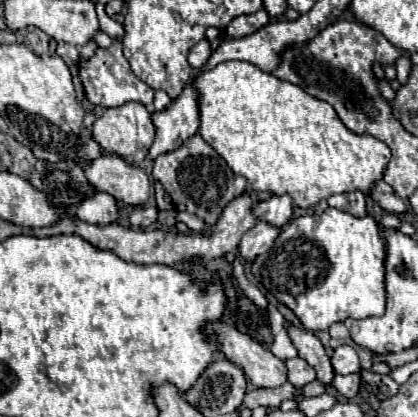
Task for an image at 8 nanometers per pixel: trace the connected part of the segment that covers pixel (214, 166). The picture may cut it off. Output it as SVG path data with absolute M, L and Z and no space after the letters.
M194 134L192 138L188 138L180 148L160 154L154 160L152 176L162 182L176 210L196 214L208 226L214 226L214 222L218 222L224 206L234 198L238 198L248 184L244 176L236 176L228 168L224 158L200 134Z

